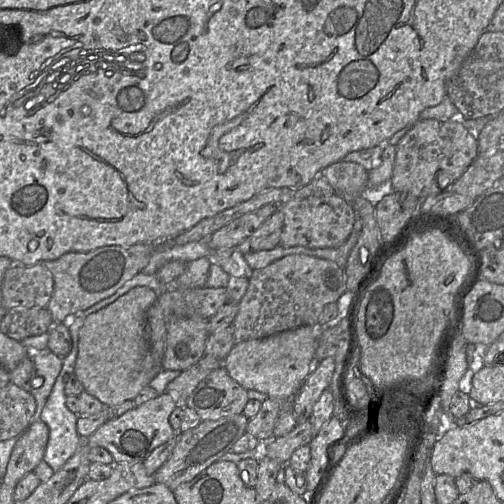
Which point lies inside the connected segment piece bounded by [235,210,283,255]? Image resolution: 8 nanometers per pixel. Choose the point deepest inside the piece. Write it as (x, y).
(267, 236)

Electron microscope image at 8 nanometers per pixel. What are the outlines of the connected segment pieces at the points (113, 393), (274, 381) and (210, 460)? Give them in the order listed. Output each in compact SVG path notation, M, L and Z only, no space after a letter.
M135 287L104 308L85 317L78 334L78 353L73 375L83 385L84 391L106 407L133 400L154 376L164 369L157 365L150 352L146 336L146 316L158 295L148 287Z
M301 326L288 331L271 335L269 337L236 343L231 349L230 353L225 358L225 360L223 361L223 367L227 370L229 376L247 391L256 390L262 392L268 398L273 400L291 400L291 410L292 410L293 397L297 394L297 392L299 391L300 387L307 379L309 374L314 371L313 360L315 358L317 347L318 347L318 326Z
M243 413L235 414L218 420L201 421L198 426L179 433L171 456L154 474L155 483L164 484L173 491L179 485L194 479L231 451L234 443L246 432L248 421Z

